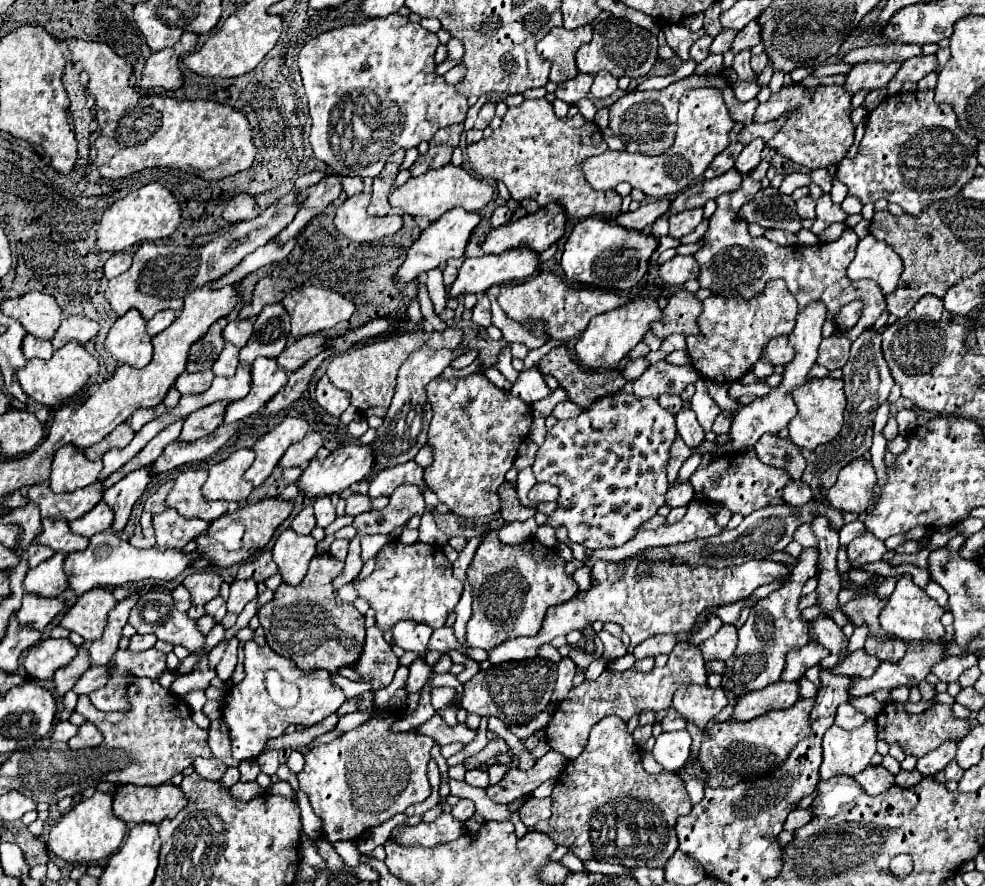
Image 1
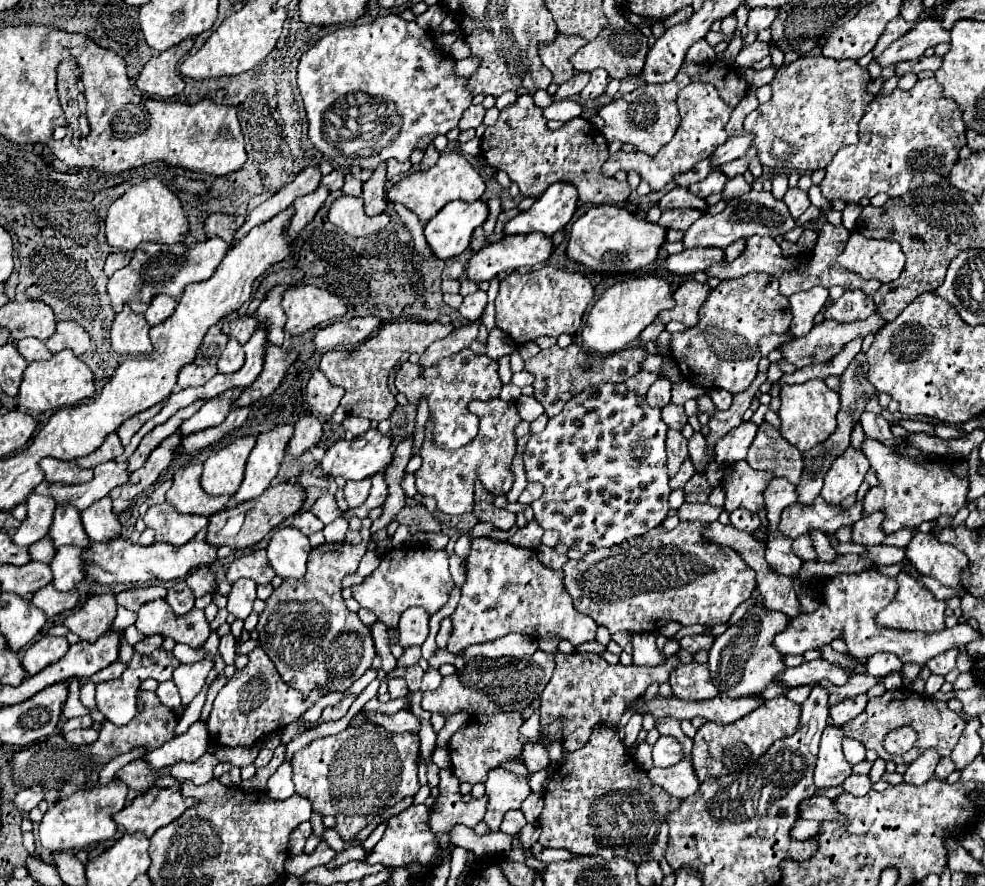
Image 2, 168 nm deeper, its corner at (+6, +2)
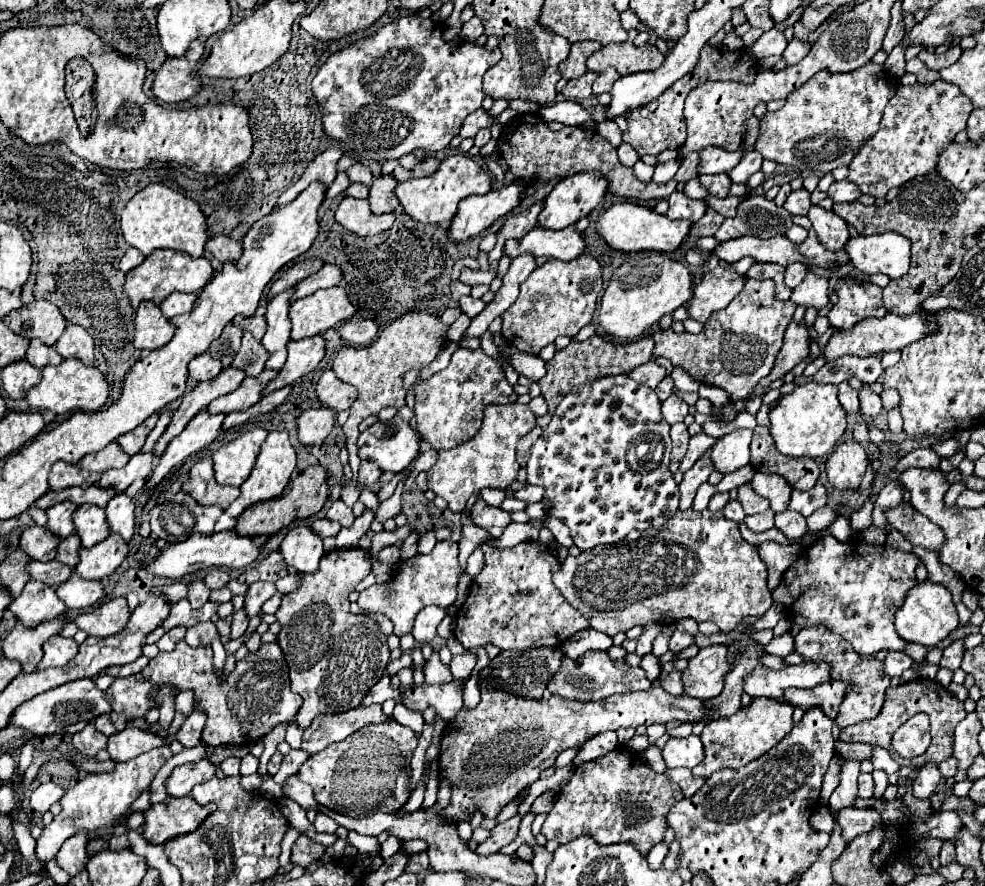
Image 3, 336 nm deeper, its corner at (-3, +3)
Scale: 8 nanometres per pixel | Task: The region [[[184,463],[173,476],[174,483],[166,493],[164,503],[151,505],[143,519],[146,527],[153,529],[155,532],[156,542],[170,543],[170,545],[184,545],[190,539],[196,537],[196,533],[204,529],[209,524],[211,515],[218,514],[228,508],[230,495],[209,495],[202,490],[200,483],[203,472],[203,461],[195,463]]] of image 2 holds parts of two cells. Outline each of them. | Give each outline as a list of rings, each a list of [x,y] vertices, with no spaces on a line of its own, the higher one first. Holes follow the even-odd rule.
[[[203,461],[184,463],[173,476],[174,483],[166,493],[166,500],[183,514],[203,515],[208,518],[228,508],[230,495],[209,495],[200,483]]]
[[[167,500],[151,505],[141,519],[146,527],[156,531],[156,542],[175,546],[184,545],[195,538],[196,533],[209,524],[206,516],[178,513],[175,505]]]

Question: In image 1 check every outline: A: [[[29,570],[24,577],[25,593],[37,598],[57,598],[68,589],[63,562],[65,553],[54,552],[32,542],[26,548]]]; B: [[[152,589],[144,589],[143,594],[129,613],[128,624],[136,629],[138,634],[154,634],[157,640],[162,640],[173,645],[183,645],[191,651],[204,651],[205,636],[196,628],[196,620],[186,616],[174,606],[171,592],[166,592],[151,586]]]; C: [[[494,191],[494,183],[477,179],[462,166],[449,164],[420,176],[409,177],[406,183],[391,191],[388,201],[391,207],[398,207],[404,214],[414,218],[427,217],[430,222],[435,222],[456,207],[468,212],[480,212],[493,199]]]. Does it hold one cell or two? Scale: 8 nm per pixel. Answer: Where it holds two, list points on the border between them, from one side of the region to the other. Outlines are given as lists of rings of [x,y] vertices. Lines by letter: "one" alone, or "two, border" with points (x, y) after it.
A: two, border (54, 554), (36, 566), (29, 568)
B: one
C: one

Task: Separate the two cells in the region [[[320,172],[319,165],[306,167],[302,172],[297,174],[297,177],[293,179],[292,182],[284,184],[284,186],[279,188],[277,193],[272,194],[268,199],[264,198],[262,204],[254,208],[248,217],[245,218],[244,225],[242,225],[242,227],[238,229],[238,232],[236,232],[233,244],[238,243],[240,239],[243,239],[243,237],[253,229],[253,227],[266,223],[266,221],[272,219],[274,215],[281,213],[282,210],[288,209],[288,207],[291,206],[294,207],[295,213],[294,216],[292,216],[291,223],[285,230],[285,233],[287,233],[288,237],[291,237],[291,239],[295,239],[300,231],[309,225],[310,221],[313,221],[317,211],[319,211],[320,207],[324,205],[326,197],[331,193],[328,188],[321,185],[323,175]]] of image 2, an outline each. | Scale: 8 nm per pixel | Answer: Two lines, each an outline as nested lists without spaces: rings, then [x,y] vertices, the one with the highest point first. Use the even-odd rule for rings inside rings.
[[[319,165],[306,167],[297,177],[287,184],[284,184],[277,193],[272,194],[268,199],[264,198],[261,205],[254,208],[248,217],[245,218],[244,225],[236,232],[233,244],[248,234],[253,227],[266,223],[277,213],[293,206],[293,201],[314,193],[321,185],[323,175],[320,173]]]
[[[320,185],[314,193],[293,201],[295,213],[294,216],[292,216],[290,225],[285,230],[288,237],[295,239],[300,231],[309,225],[310,221],[313,221],[317,211],[324,205],[324,201],[326,201],[329,193],[331,192],[328,188]]]

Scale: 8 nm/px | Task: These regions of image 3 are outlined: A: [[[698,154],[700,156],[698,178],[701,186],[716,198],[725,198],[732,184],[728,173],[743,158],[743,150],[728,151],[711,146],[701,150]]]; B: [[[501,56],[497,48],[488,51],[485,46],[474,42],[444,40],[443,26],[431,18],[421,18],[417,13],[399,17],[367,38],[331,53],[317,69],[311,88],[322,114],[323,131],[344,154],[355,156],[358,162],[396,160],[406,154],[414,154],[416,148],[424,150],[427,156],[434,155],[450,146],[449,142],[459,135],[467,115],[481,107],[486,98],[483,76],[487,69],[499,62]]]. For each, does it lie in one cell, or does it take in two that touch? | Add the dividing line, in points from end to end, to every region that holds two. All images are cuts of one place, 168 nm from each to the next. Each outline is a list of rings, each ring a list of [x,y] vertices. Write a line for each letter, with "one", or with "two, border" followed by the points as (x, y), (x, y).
A: two, border (727, 173), (713, 173), (699, 175)
B: one

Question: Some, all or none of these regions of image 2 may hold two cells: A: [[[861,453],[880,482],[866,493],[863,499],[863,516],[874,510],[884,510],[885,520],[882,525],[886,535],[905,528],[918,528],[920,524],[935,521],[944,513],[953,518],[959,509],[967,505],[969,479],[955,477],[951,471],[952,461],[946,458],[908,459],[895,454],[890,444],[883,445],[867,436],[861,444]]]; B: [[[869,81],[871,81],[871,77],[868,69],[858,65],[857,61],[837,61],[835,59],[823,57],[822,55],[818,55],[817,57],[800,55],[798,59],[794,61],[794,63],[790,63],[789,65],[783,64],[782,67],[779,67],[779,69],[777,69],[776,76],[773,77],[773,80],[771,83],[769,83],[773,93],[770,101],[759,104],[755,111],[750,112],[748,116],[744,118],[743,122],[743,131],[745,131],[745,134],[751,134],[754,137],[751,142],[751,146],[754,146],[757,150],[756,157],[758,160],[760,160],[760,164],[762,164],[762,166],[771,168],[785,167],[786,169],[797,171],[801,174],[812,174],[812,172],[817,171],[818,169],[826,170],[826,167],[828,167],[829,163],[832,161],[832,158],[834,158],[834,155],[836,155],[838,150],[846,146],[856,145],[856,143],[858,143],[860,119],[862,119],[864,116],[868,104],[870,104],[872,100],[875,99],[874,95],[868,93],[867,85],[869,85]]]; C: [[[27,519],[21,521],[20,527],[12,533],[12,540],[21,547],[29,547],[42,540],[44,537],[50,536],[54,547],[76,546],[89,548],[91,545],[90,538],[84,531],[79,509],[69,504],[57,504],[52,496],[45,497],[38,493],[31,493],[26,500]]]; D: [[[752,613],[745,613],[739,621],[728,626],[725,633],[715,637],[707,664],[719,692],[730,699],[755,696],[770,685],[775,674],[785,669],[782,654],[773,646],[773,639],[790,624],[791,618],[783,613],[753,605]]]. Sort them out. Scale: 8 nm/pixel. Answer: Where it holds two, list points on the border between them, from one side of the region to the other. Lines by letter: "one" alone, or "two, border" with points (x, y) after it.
A: one
B: one
C: two, border (57, 504), (52, 515), (52, 523), (49, 527), (48, 535)
D: one

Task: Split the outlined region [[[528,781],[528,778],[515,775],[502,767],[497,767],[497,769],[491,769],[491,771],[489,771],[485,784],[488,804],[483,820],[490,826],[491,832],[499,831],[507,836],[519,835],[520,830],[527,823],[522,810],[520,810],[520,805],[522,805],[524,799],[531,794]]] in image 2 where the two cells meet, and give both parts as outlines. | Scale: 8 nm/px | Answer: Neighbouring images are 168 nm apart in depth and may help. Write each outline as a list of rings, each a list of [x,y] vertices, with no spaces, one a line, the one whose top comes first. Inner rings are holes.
[[[502,767],[491,769],[485,784],[488,797],[484,822],[491,832],[499,831],[504,814],[520,809],[520,805],[531,794],[529,779],[506,771]]]
[[[511,810],[504,814],[502,823],[499,825],[499,832],[507,836],[519,835],[520,830],[527,821],[522,810]]]

